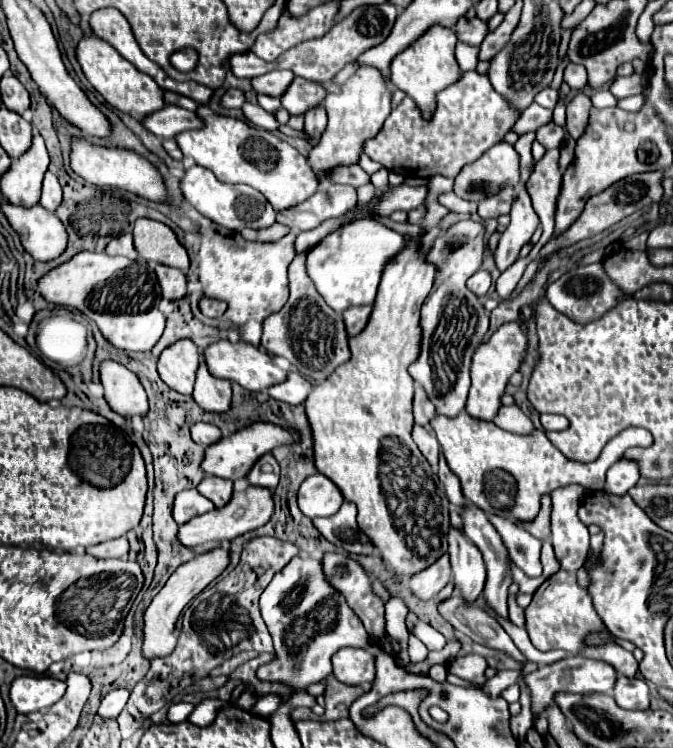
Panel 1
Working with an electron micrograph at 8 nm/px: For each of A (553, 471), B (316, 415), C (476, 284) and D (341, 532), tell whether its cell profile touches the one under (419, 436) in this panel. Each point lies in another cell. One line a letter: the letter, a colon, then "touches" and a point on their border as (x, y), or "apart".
A: touches (436, 437)
B: touches (416, 445)
C: apart
D: apart

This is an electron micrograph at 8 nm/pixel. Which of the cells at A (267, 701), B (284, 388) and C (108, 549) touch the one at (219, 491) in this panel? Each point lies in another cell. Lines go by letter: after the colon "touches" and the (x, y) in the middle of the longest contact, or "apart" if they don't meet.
A: apart
B: apart
C: apart

